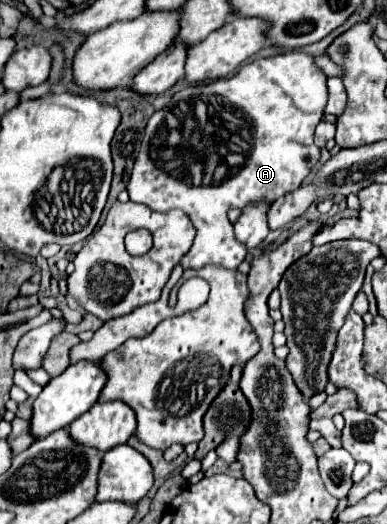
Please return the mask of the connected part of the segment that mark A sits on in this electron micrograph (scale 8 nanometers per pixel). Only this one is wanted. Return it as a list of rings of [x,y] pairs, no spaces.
[[[292,50],[292,52],[286,52],[286,54],[276,54],[276,56],[270,56],[270,58],[256,58],[252,60],[250,64],[242,66],[240,72],[236,72],[234,76],[230,78],[220,78],[220,80],[212,80],[208,84],[192,84],[192,86],[186,86],[182,88],[180,92],[176,92],[170,100],[168,106],[164,106],[162,110],[154,112],[152,118],[148,120],[148,126],[146,126],[146,136],[142,140],[142,146],[140,146],[140,154],[136,154],[136,162],[134,162],[134,170],[132,170],[132,176],[130,176],[130,182],[126,186],[128,194],[130,194],[130,200],[132,202],[140,202],[140,204],[146,204],[148,208],[152,210],[158,210],[158,212],[166,212],[166,210],[182,210],[184,214],[190,216],[194,228],[198,230],[196,232],[196,238],[194,238],[194,246],[192,250],[184,256],[182,260],[182,266],[184,268],[202,268],[204,264],[216,264],[216,266],[224,266],[224,268],[238,268],[238,264],[246,258],[246,246],[242,242],[236,240],[234,236],[234,228],[232,228],[232,222],[228,220],[228,210],[230,208],[244,208],[250,200],[268,200],[268,202],[274,202],[276,198],[288,194],[288,190],[296,190],[302,180],[310,174],[312,166],[318,162],[320,158],[320,148],[314,144],[314,128],[318,126],[318,122],[322,120],[322,114],[324,114],[324,106],[326,106],[326,100],[328,100],[328,88],[326,88],[326,74],[316,66],[314,62],[314,56],[302,52],[302,50]]]

